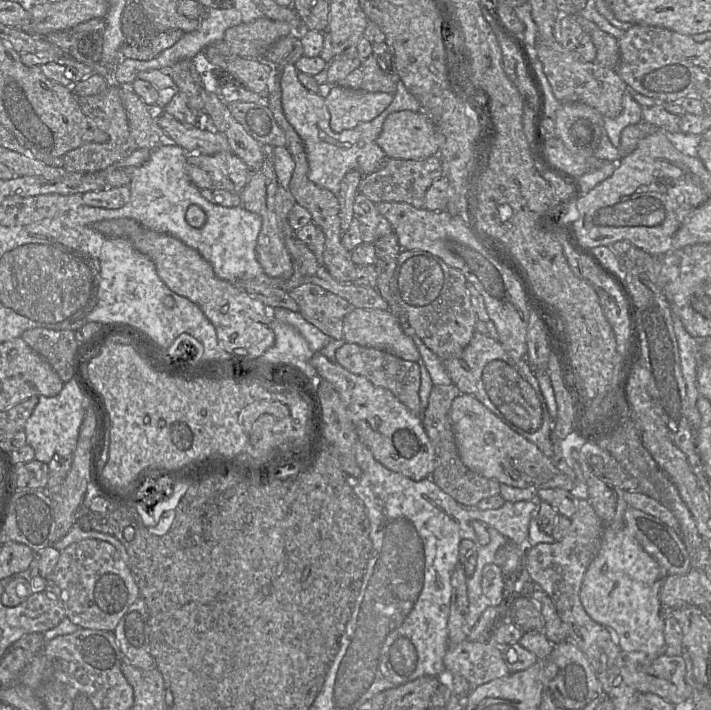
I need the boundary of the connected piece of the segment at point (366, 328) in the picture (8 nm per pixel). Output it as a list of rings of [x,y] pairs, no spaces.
[[[355,308],[344,317],[344,339],[373,347],[404,360],[418,362],[420,353],[389,310]]]

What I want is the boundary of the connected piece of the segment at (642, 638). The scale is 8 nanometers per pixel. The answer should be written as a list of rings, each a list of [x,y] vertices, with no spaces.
[[[625,526],[622,530],[603,527],[601,547],[583,577],[580,600],[591,619],[613,632],[623,652],[643,652],[656,659],[666,650],[660,616],[660,590],[665,578],[659,564]]]

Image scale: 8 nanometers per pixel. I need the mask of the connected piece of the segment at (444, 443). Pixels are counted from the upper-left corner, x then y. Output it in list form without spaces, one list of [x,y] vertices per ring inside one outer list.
[[[453,383],[434,385],[429,396],[428,407],[423,411],[423,426],[433,445],[436,457],[436,468],[430,478],[459,504],[477,506],[482,499],[500,494],[500,483],[469,470],[459,457],[450,421],[450,408],[453,400],[460,394]]]

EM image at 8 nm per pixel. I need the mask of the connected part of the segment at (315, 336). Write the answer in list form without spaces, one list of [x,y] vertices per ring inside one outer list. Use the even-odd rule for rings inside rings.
[[[285,308],[269,310],[273,319],[294,327],[305,338],[314,353],[319,353],[322,348],[335,340],[308,322],[299,311],[294,312]]]

